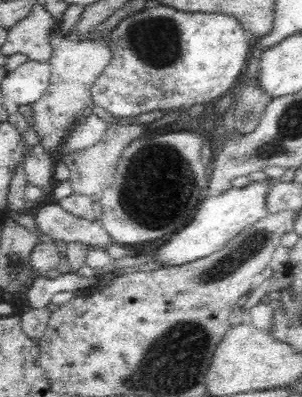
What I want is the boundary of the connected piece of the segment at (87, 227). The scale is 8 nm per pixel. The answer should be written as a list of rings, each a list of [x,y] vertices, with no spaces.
[[[59,203],[43,205],[35,213],[36,227],[52,239],[68,244],[79,242],[107,252],[111,236],[99,220],[89,221],[67,213]]]

